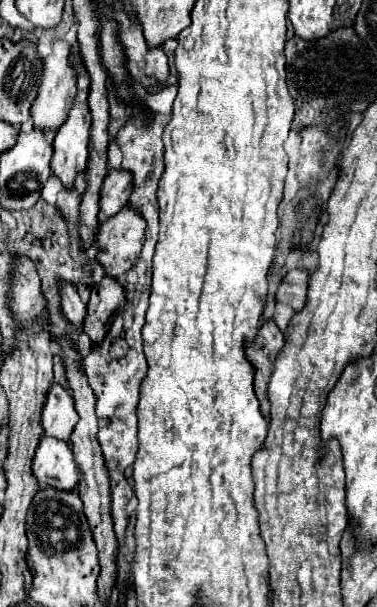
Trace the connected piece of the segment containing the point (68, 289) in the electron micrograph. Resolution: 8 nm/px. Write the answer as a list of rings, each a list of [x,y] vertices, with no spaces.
[[[63,284],[61,288],[61,306],[63,306],[63,314],[65,318],[73,324],[73,326],[83,326],[83,320],[87,316],[87,304],[79,298],[77,288],[71,284]]]

